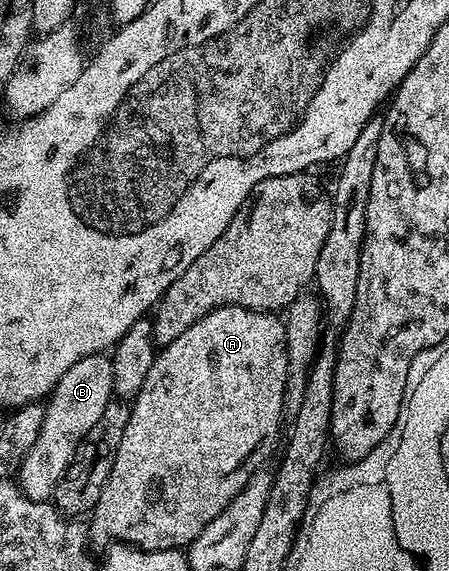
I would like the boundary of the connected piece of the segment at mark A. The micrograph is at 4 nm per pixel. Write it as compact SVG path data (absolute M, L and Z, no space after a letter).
M224 304L208 312L195 326L183 330L175 342L166 348L160 349L151 362L151 370L147 378L143 378L143 386L139 394L132 401L129 409L129 421L123 430L123 442L119 442L119 450L115 454L115 466L111 466L111 474L107 478L107 486L103 486L103 494L99 494L99 502L93 507L91 519L88 521L89 538L94 545L112 545L114 542L129 544L132 548L142 548L148 552L175 548L184 549L192 540L211 522L211 518L223 511L247 486L253 473L262 467L265 456L273 452L273 447L278 447L279 437L282 435L281 420L285 416L285 387L289 377L289 359L287 358L287 342L285 341L285 326L280 315L272 312L260 312L234 304Z

